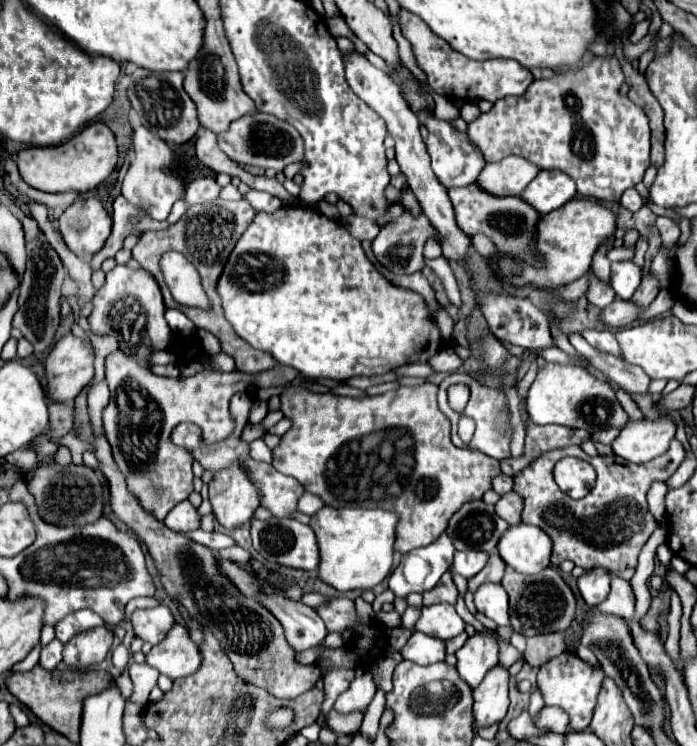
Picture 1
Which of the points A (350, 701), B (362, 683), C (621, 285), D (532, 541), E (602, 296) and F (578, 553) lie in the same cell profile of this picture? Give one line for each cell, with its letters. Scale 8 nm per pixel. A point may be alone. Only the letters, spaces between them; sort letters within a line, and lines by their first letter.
A B
C
D
E
F

